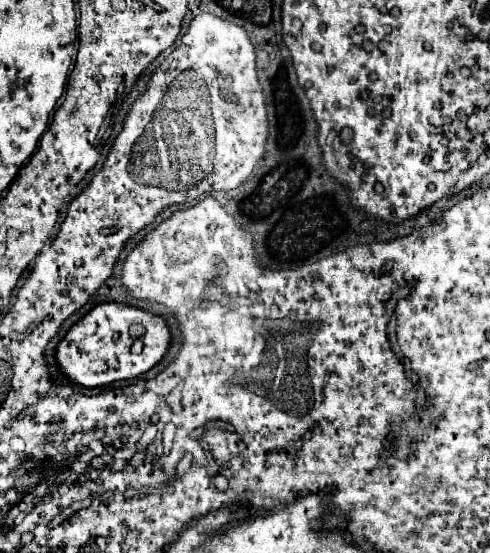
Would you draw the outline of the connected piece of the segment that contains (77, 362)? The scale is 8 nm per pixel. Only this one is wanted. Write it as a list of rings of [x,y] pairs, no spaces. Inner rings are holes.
[[[101,303],[85,313],[79,323],[75,323],[67,335],[59,341],[55,349],[55,363],[61,375],[81,387],[101,387],[113,381],[133,379],[157,365],[169,347],[169,329],[165,321],[157,315],[127,307],[121,303]],[[133,325],[145,327],[145,333],[139,337],[143,341],[143,351],[139,355],[131,353],[135,337],[131,335]]]

